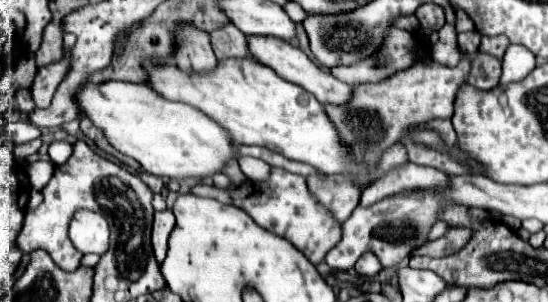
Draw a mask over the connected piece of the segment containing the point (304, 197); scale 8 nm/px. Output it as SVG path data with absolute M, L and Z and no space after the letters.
M272 168L270 178L264 184L254 184L252 190L248 188L248 182L246 182L232 192L224 192L224 190L218 190L214 186L206 186L206 184L194 186L192 192L198 196L216 198L220 202L234 204L234 206L246 210L252 216L252 220L256 220L258 226L262 226L264 230L292 242L298 250L304 252L304 256L312 264L322 262L326 252L336 246L342 237L342 224L336 222L332 218L332 214L324 206L320 206L316 202L316 198L308 192L306 178L302 178L298 174L284 172L282 168Z

